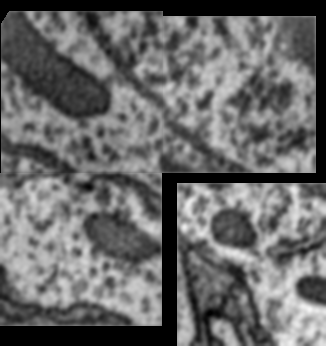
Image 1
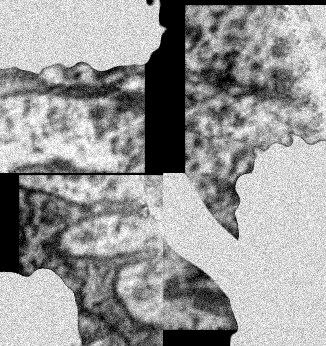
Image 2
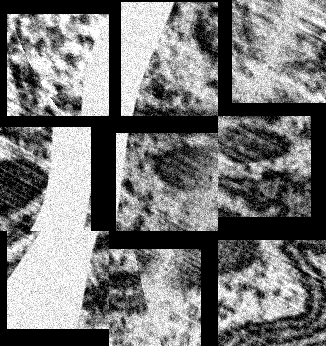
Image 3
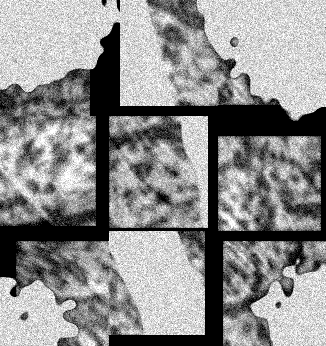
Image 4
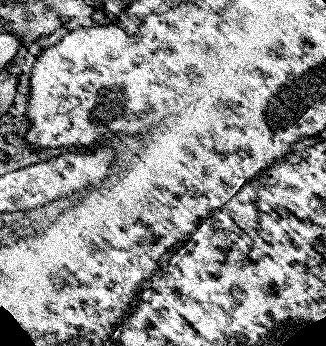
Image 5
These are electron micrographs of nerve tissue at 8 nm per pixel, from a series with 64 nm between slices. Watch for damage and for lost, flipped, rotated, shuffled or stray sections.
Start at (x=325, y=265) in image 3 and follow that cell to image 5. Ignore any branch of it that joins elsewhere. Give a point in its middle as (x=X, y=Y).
(x=33, y=185)

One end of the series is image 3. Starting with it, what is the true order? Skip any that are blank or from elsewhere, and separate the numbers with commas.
3, 1, 5, 4, 2

